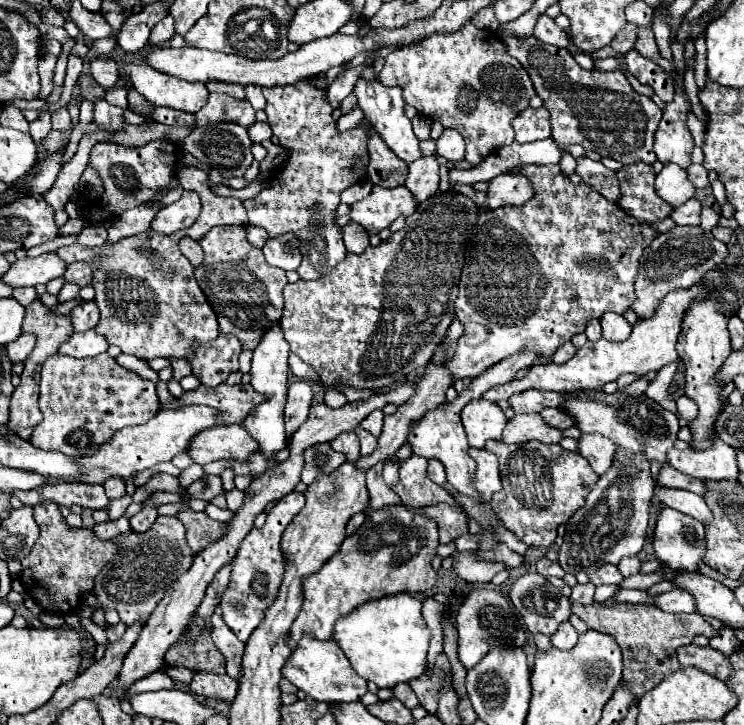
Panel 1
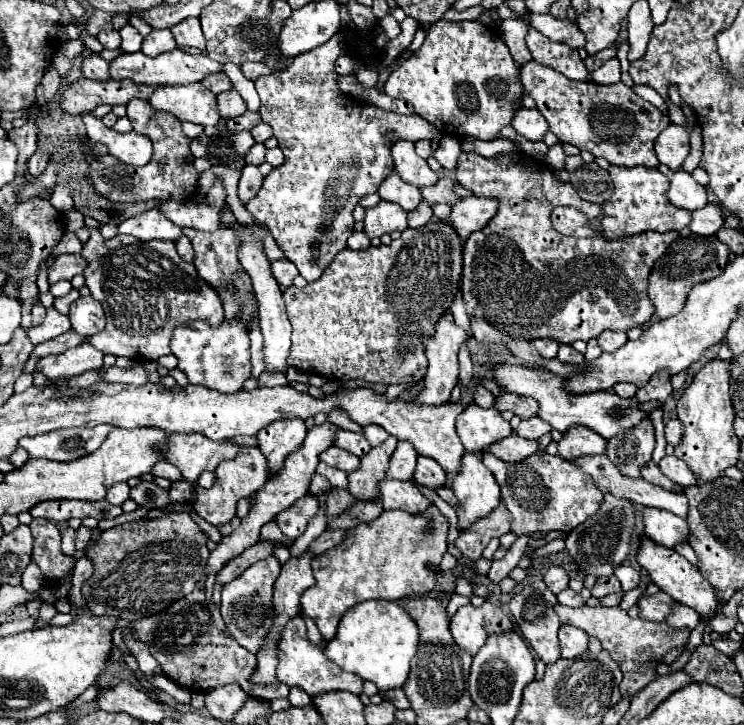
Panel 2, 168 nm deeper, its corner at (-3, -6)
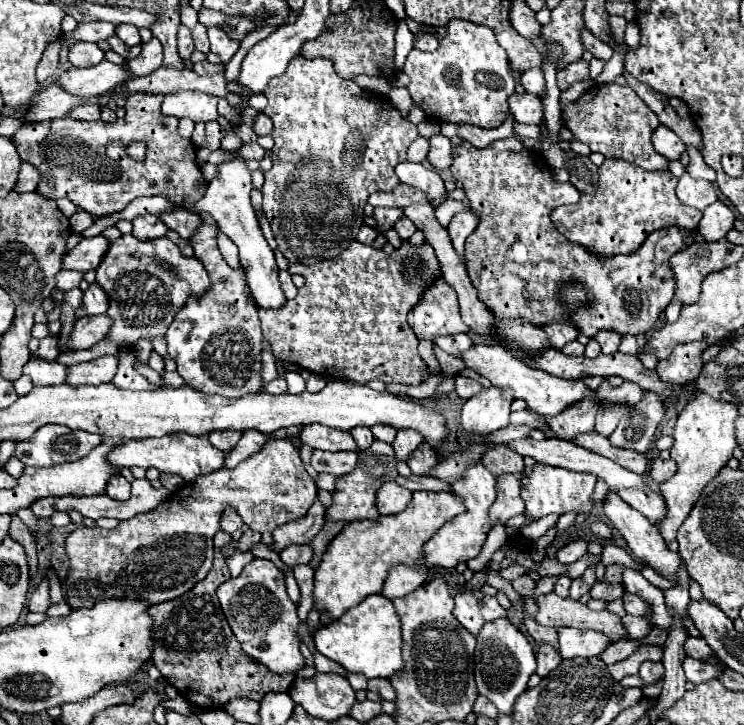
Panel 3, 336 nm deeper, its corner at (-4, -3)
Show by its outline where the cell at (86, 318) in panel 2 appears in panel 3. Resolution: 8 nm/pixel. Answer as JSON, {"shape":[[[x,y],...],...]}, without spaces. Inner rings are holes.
{"shape":[[[91,283],[89,289],[85,291],[83,307],[87,309],[87,315],[101,315],[101,313],[105,313],[107,307],[109,307],[107,293],[101,291],[101,287],[97,283]]]}

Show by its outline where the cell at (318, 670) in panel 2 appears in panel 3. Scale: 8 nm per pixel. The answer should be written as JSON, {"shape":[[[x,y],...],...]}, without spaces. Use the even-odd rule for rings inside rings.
{"shape":[[[251,561],[239,577],[219,585],[217,597],[237,641],[249,657],[267,665],[273,673],[293,673],[305,667],[297,639],[297,605],[287,595],[283,573],[271,561]]]}

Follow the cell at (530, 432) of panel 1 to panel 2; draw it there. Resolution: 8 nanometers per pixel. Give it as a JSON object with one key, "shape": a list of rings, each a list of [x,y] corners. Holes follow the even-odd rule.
{"shape":[[[510,434],[498,442],[494,442],[488,452],[492,452],[494,456],[506,460],[506,462],[520,462],[524,458],[528,458],[530,454],[540,450],[540,442],[534,440],[530,442],[528,438],[518,438],[516,434]]]}

